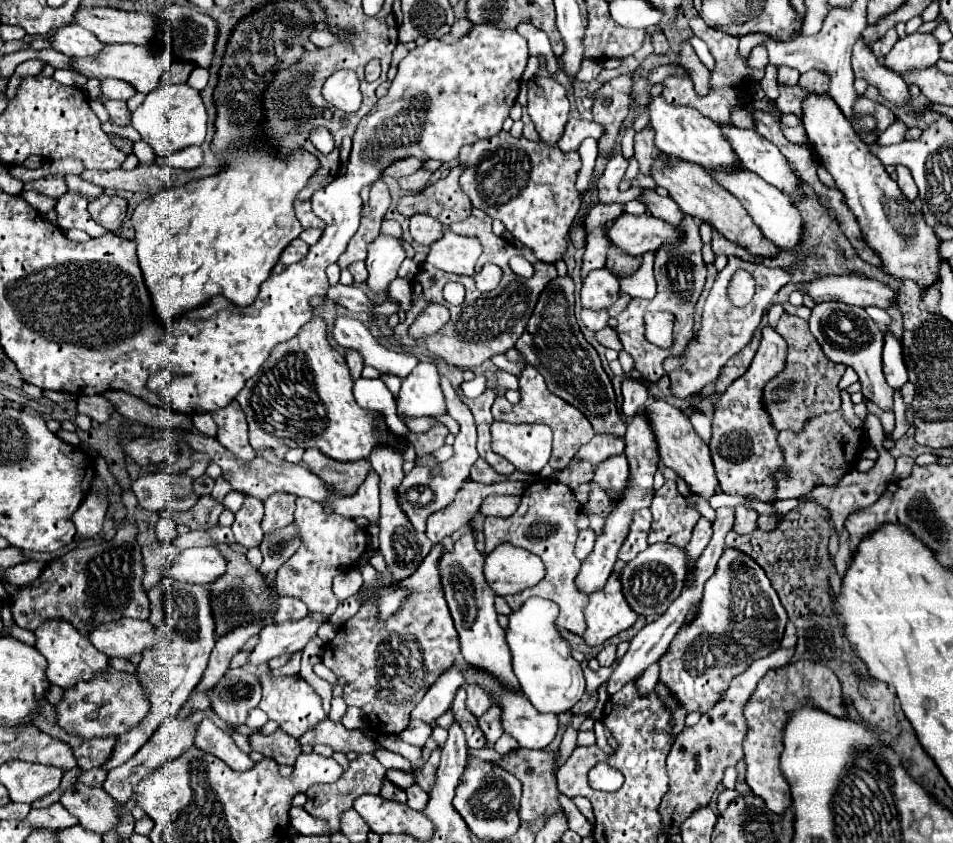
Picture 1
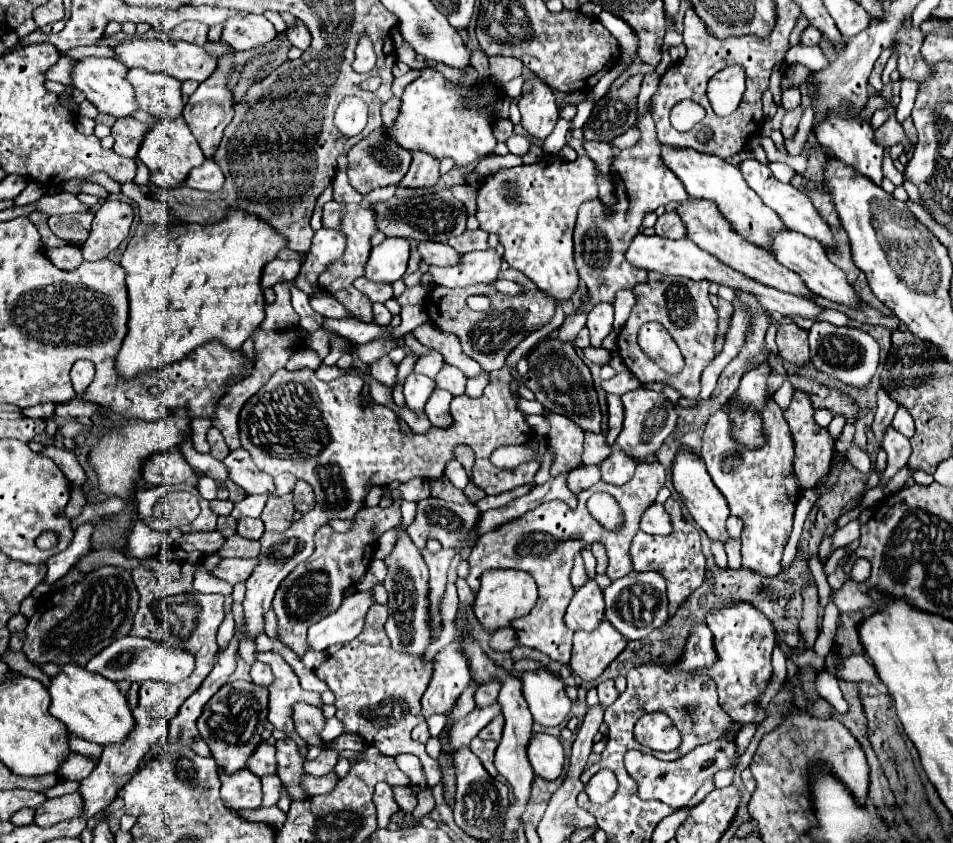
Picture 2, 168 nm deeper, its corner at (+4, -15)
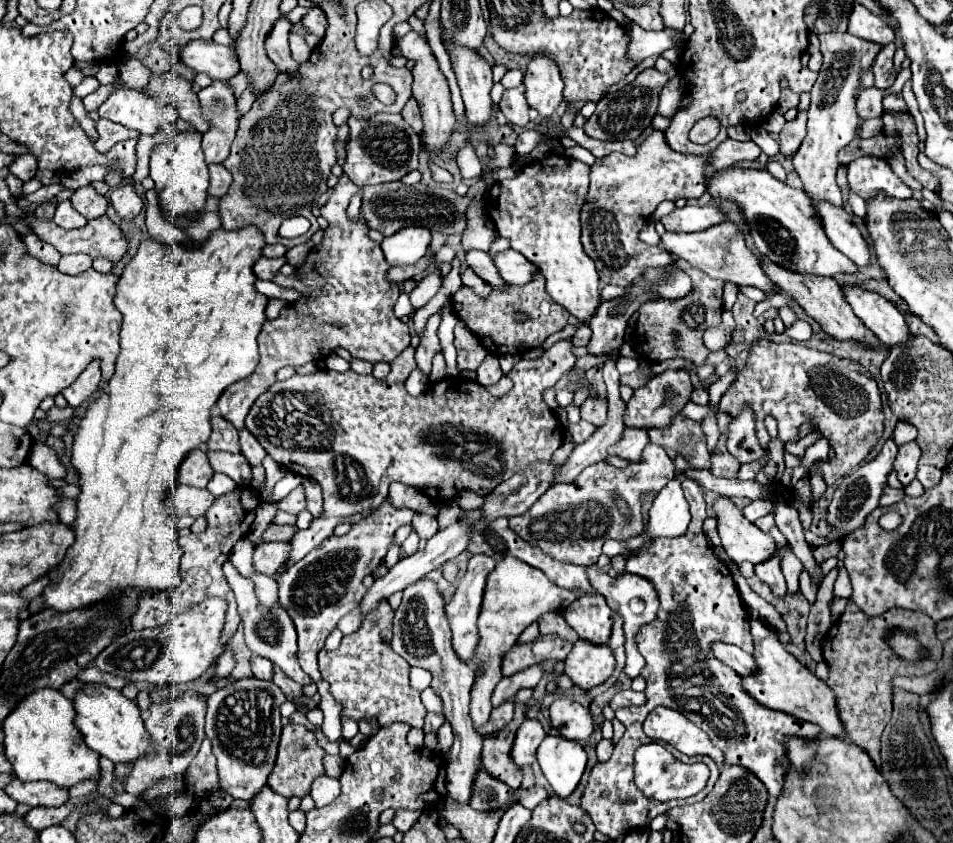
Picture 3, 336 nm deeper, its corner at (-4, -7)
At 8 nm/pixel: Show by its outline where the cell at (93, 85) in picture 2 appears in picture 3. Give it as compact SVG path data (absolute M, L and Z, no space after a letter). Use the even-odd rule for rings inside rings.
M115 88L107 102L97 110L101 118L117 122L139 134L153 136L159 130L159 104L139 90Z

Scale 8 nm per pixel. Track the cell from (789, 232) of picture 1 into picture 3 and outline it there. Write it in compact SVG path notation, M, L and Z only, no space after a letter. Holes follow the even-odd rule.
M851 284L843 288L843 294L849 300L853 312L885 346L891 348L895 344L907 344L911 340L911 330L903 314L883 296L855 288Z

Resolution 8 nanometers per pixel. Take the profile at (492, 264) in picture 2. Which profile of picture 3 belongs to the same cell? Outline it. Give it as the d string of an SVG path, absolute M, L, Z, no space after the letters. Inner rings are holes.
M505 250L505 252L499 252L497 256L493 256L493 262L499 270L499 274L509 282L509 284L527 284L529 280L533 280L537 266L531 264L525 256L521 256L521 252L515 252L515 250Z

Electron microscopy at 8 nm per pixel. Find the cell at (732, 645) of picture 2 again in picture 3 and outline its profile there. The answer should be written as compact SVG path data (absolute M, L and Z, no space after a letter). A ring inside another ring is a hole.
M751 620L751 634L755 642L753 656L759 664L759 674L743 678L745 690L767 708L781 710L785 714L791 714L807 722L815 722L817 726L821 726L821 730L827 736L845 738L845 728L841 724L841 718L837 716L837 702L835 702L833 690L823 680L819 680L813 672L809 672L797 658L785 652L775 632L765 624L761 624L761 620Z

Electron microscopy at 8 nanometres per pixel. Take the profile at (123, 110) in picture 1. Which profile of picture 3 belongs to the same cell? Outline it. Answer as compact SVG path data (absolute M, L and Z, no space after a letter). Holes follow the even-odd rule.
M105 118L97 120L97 132L99 132L99 140L95 142L97 152L107 152L109 148L113 148L113 144L117 144L121 140L127 140L127 138L139 138L137 132L133 132L125 126L121 128L121 124L109 122Z

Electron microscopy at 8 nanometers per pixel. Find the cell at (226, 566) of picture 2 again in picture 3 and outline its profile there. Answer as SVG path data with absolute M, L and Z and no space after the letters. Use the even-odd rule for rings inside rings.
M265 542L253 552L253 566L261 574L275 576L289 562L289 542Z

